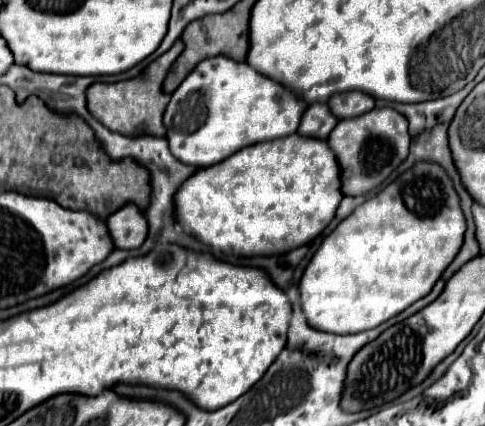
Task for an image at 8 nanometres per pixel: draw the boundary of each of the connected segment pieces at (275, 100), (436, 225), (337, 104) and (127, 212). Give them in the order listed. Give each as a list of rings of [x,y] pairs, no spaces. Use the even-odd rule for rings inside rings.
[[[210,57],[182,81],[164,111],[170,153],[186,165],[210,167],[242,147],[296,133],[306,105],[288,89],[254,71],[248,63]]]
[[[416,163],[376,197],[362,203],[330,235],[324,237],[300,279],[300,303],[306,323],[324,333],[348,335],[374,329],[428,295],[442,271],[462,247],[466,231],[458,195],[444,169],[434,163]]]
[[[350,91],[346,95],[334,95],[334,99],[328,101],[328,107],[332,115],[342,121],[364,115],[374,109],[374,99],[370,99],[370,95],[362,95],[360,91]]]
[[[122,207],[122,211],[116,211],[106,219],[108,235],[114,243],[114,249],[138,249],[146,239],[146,219],[138,211],[138,207]]]

